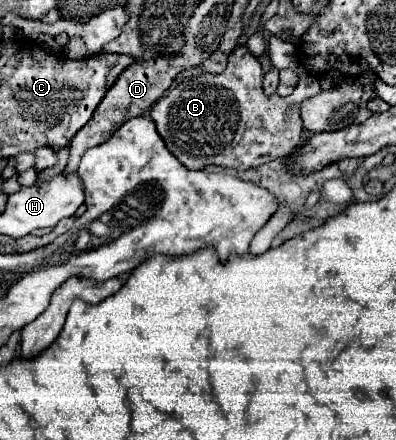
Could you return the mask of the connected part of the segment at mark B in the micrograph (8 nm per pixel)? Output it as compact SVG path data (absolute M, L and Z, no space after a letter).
M237 46L227 62L225 72L209 74L209 72L193 72L193 76L179 78L169 92L157 100L151 108L151 118L157 126L157 132L167 144L167 150L189 170L203 170L205 166L227 166L237 170L247 170L271 162L275 158L285 158L293 152L297 144L301 144L301 118L299 104L322 91L317 78L301 80L291 96L265 96L263 94L263 68L259 60L249 52L247 46Z

